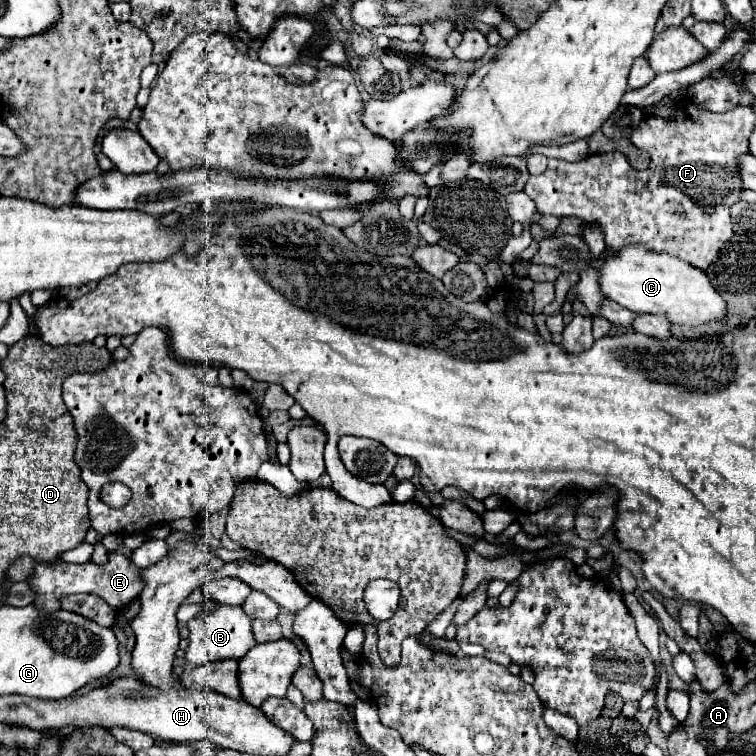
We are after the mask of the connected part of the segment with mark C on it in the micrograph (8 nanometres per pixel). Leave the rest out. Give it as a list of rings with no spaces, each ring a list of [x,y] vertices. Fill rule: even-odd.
[[[627,245],[609,255],[601,265],[597,283],[601,293],[621,307],[627,307],[633,313],[663,315],[671,323],[679,325],[697,327],[709,321],[719,321],[723,319],[727,307],[723,297],[713,289],[705,271],[691,267],[679,257],[655,253],[645,245]]]

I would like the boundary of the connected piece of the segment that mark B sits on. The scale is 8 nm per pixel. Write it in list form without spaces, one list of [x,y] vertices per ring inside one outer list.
[[[217,605],[217,609],[203,611],[201,615],[193,617],[187,623],[187,627],[189,627],[189,645],[185,651],[185,659],[191,665],[205,665],[223,659],[239,659],[251,647],[255,647],[255,637],[251,633],[251,619],[245,615],[241,607]]]

